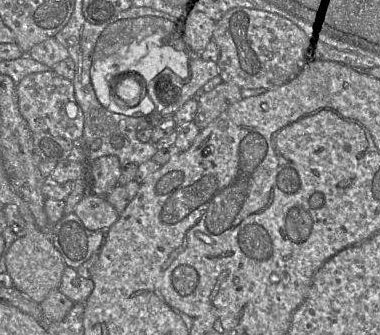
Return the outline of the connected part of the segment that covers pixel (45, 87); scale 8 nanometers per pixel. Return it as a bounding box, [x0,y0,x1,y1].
[16,70,83,143]

